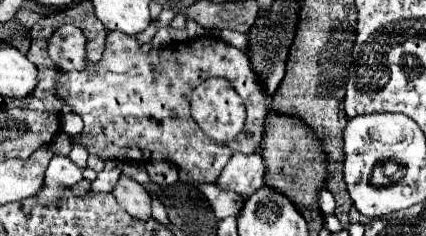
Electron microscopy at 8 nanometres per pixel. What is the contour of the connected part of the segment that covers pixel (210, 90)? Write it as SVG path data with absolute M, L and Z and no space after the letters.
M209 78L193 90L191 114L207 136L222 144L233 140L245 122L245 106L225 78Z

